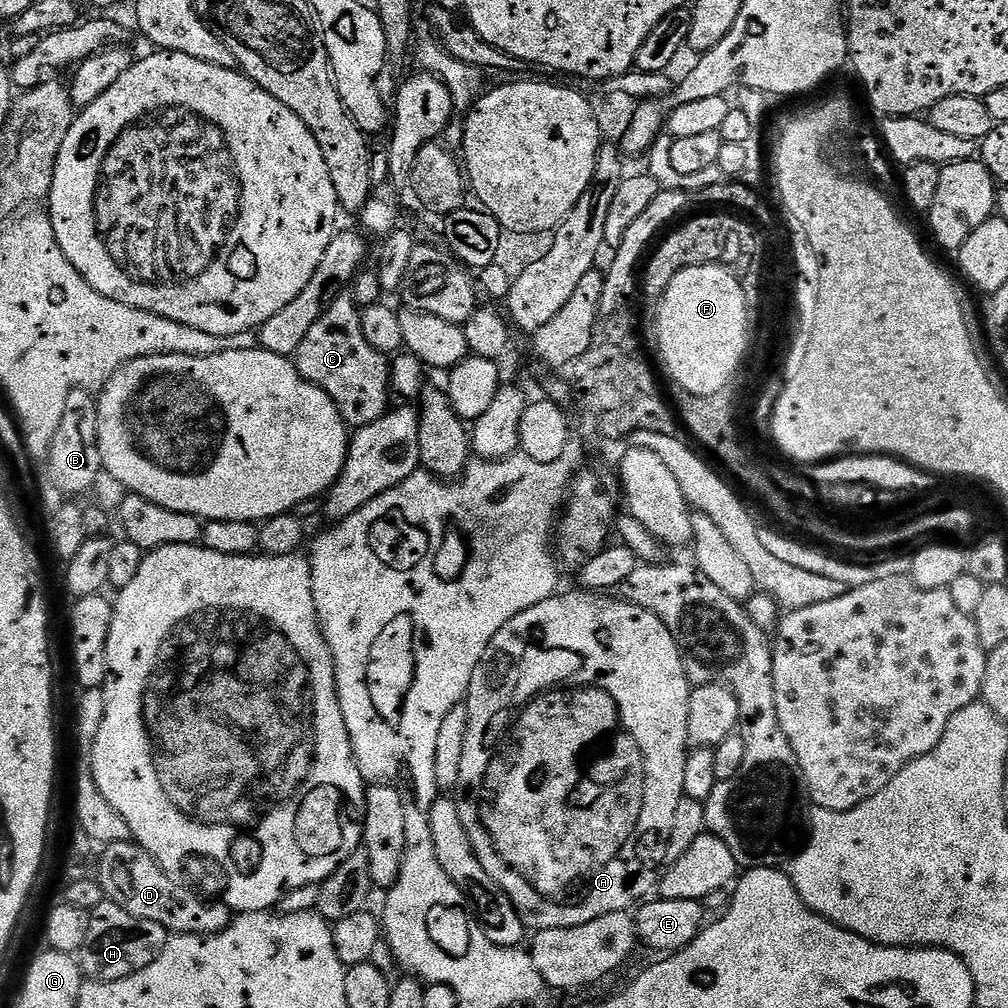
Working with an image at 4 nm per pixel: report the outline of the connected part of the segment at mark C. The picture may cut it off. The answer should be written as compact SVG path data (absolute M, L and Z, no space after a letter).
M351 295L337 296L322 318L310 326L310 334L306 334L294 357L301 378L321 388L335 402L340 417L352 430L370 426L390 408L390 360L366 342L360 313Z

